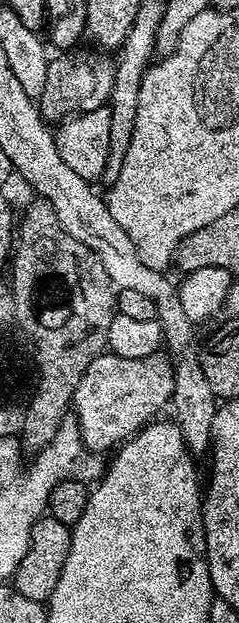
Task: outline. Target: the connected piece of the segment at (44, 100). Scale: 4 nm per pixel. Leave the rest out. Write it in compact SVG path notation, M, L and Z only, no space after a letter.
M94 53L98 54L78 54L76 56L62 54L58 56L60 58L53 57L50 59L44 91L39 94L36 100L39 111L47 123L58 124L77 113L103 109L109 103L112 84L115 83L116 62L113 57L105 53Z

